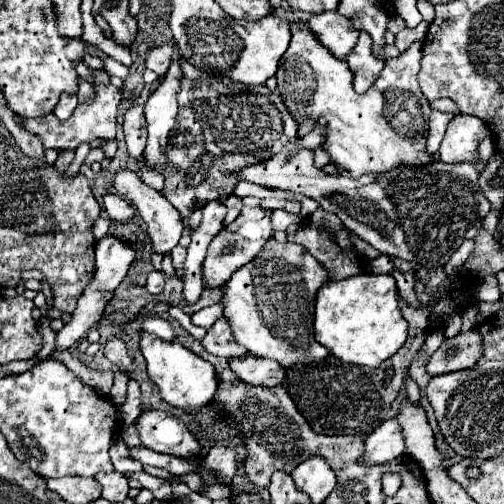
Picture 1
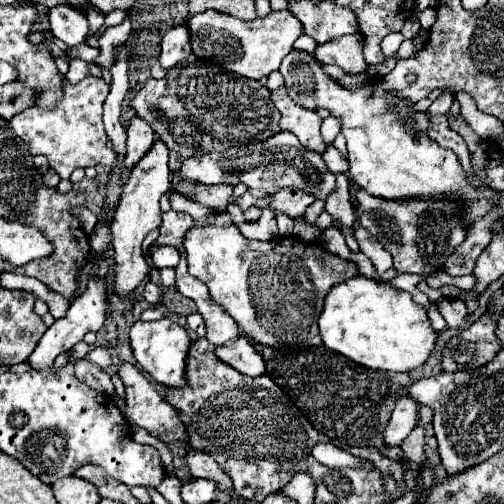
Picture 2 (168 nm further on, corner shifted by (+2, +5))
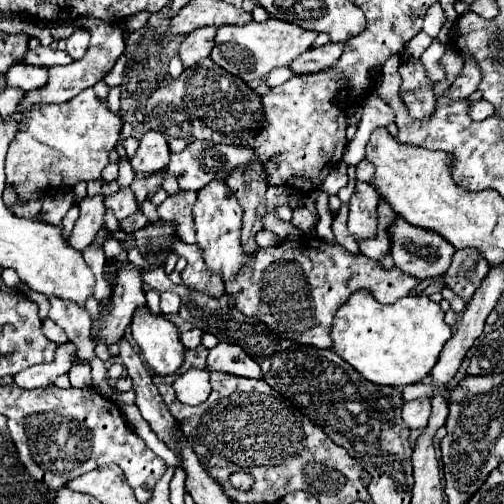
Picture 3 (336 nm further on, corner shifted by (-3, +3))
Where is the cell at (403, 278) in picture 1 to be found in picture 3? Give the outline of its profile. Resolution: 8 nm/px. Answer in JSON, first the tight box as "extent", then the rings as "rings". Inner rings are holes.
{"extent":[348,183,380,239],"rings":[[[356,183],[356,189],[350,197],[350,215],[348,215],[348,229],[354,239],[374,235],[376,231],[376,207],[380,197],[376,195],[374,187],[368,183]]]}

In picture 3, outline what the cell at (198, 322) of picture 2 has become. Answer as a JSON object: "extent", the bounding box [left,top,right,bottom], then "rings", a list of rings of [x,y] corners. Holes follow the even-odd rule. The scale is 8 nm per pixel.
{"extent":[180,329,202,349],"rings":[[[190,329],[190,331],[186,331],[186,333],[180,335],[180,341],[182,341],[182,345],[186,349],[198,347],[200,345],[200,339],[202,339],[202,331],[198,331],[198,329]]]}

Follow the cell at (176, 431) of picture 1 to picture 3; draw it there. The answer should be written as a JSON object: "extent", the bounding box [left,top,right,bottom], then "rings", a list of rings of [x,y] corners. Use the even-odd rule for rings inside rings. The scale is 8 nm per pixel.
{"extent":[230,473,254,491],"rings":[[[234,473],[230,477],[230,483],[234,489],[240,489],[240,491],[250,491],[252,485],[254,485],[254,477],[250,477],[248,473]]]}

